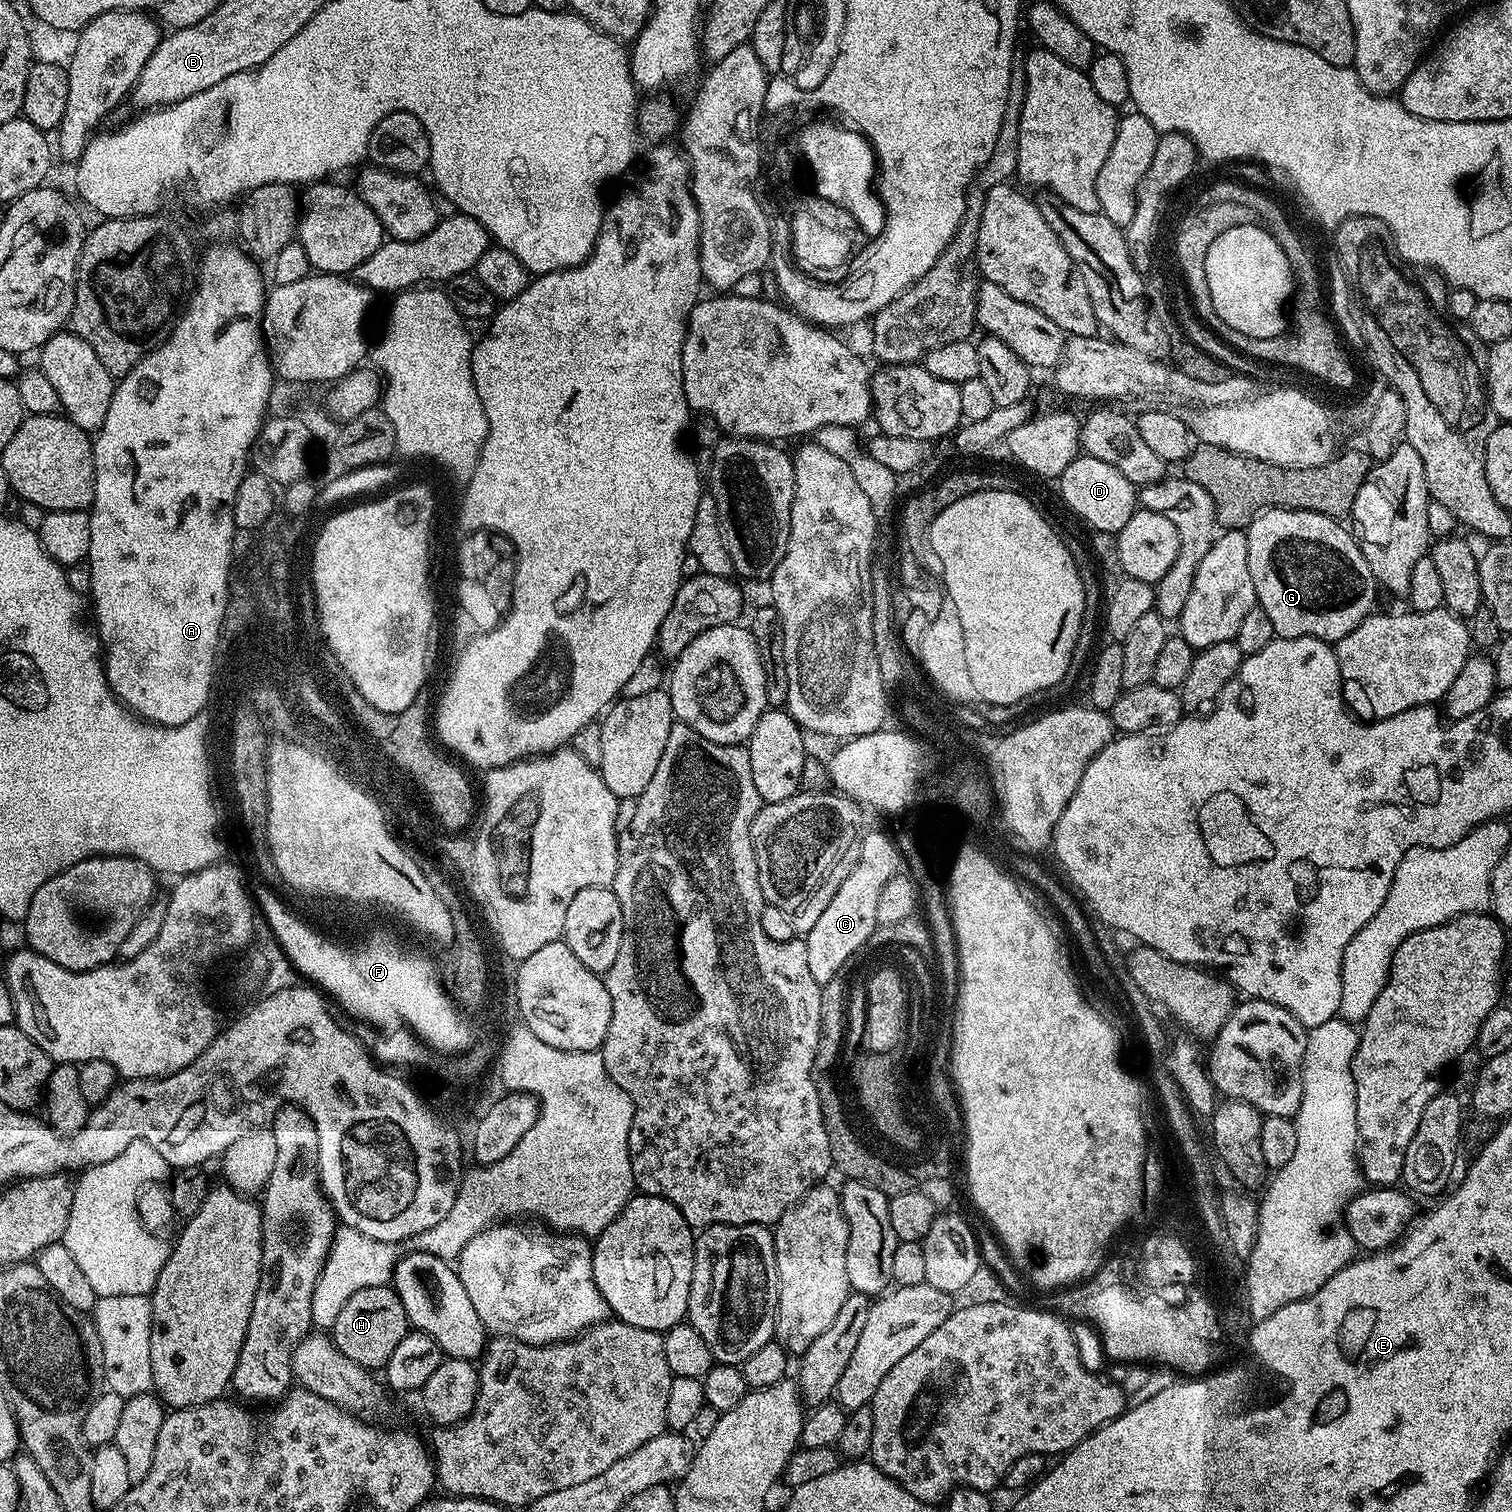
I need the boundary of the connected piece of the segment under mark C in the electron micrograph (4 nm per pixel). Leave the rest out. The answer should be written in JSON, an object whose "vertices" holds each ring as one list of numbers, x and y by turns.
{"vertices":[[865,831,862,842,860,843,860,853,858,854,858,862,854,866,854,870,850,870,850,874,846,874,846,882,842,882,842,886,838,886,838,890,834,894,834,898,830,898,830,906,826,906,826,910,822,910,822,914,818,917,818,922,814,922,814,926,810,926,810,930,803,937,806,946,806,959,810,965,810,974,816,976,816,980,823,985,828,985,831,980,837,979,841,975,844,963,859,950,865,943,871,941,872,935,877,928,876,919,878,918,878,898,882,898,882,890,886,886,886,882,890,882,890,878,894,878,902,868,902,853,898,847,897,841,892,840,884,832]]}

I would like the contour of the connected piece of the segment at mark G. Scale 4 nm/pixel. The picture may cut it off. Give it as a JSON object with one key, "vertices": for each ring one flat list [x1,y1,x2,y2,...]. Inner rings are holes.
{"vertices":[[1267,508,1265,512,1258,513,1248,524,1246,529,1248,534,1248,561,1250,562,1250,578,1254,578,1254,590,1256,591,1256,603,1266,610,1271,624,1279,638,1302,638,1303,636,1313,636,1319,640,1335,642,1346,638,1354,626,1358,626,1373,611,1372,603,1376,600,1378,585,1366,558,1360,549,1360,542,1347,527,1343,528,1341,521,1335,516,1318,514,1310,510,1294,510,1293,508]]}

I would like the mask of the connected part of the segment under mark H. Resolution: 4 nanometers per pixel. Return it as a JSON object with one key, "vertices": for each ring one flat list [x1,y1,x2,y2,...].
{"vertices":[[383,1284,366,1286,358,1290,358,1294,350,1294,346,1306,342,1306,338,1318,334,1318,330,1335,338,1350,350,1358,350,1362,358,1362,358,1366,369,1370,380,1370,409,1331,408,1315,395,1288]]}

